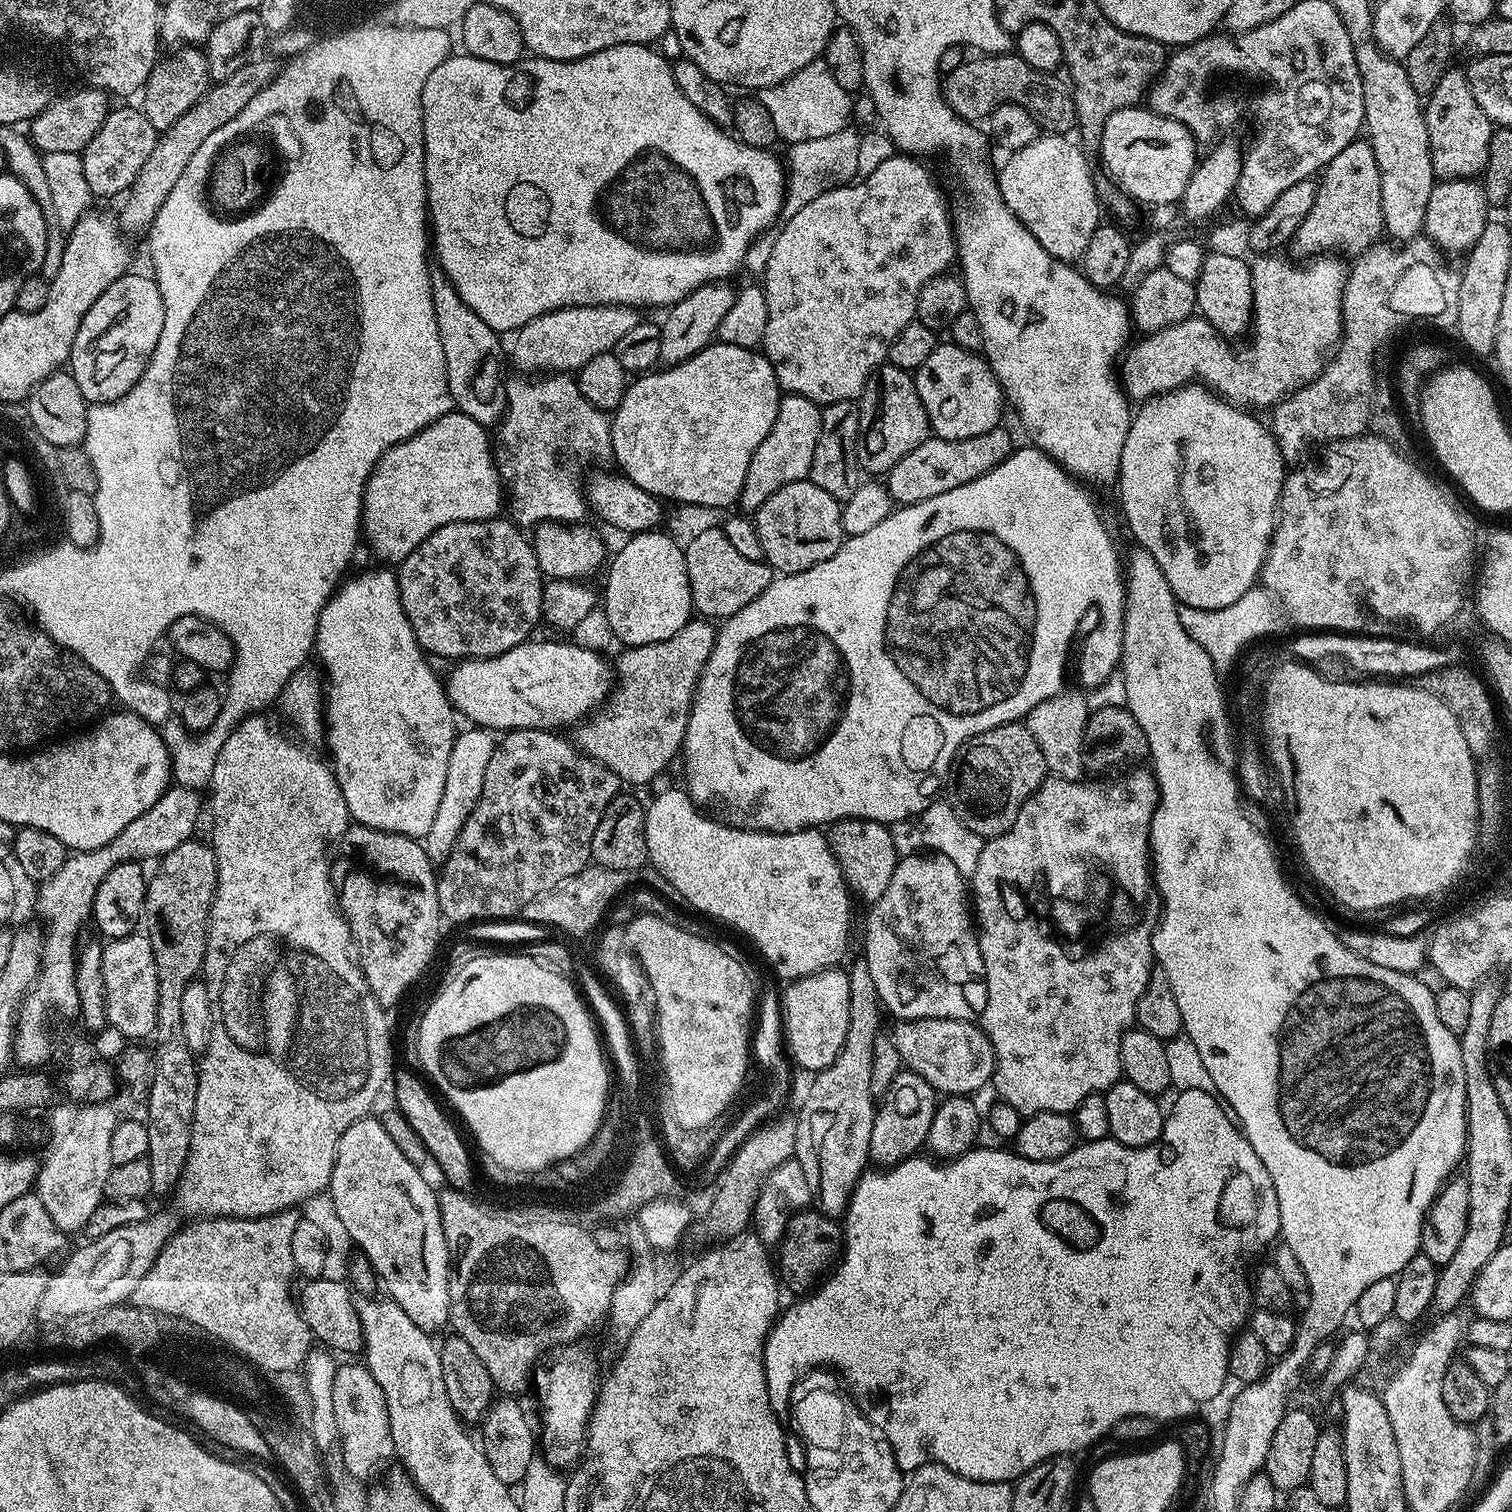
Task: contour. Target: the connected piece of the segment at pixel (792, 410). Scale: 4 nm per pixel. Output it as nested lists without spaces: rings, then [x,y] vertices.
[[[781,395],[780,409],[776,415],[774,426],[770,426],[770,434],[762,438],[762,446],[754,450],[754,458],[750,458],[750,470],[746,470],[746,482],[742,482],[742,494],[738,501],[741,513],[754,514],[782,486],[790,486],[790,482],[808,479],[808,471],[814,458],[814,446],[818,446],[818,434],[822,430],[821,405],[810,398]]]

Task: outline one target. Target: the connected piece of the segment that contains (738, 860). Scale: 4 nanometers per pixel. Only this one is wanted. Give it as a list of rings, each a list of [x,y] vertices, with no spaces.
[[[683,787],[668,788],[665,792],[658,793],[652,801],[649,799],[644,817],[646,818],[646,850],[651,867],[662,873],[666,882],[670,882],[670,886],[674,886],[689,905],[693,904],[698,911],[705,912],[708,916],[717,916],[718,919],[733,924],[738,931],[745,932],[760,947],[761,954],[772,963],[772,968],[781,976],[781,981],[797,980],[827,968],[835,968],[841,963],[840,959],[848,948],[848,927],[852,924],[853,901],[850,899],[848,884],[844,881],[840,863],[832,853],[832,845],[819,827],[803,828],[797,832],[750,832],[746,828],[732,828],[728,824],[723,824],[721,820],[713,820],[711,816],[697,808],[696,803]]]

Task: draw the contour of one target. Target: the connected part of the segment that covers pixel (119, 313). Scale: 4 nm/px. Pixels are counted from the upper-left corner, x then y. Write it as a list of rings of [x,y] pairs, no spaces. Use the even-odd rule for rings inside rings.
[[[126,274],[115,280],[90,306],[86,318],[82,318],[82,326],[78,326],[78,338],[74,338],[70,371],[74,382],[78,382],[78,390],[82,390],[84,399],[92,404],[109,404],[122,398],[142,378],[154,350],[158,346],[158,338],[164,327],[164,299],[155,279],[148,276],[132,276]]]

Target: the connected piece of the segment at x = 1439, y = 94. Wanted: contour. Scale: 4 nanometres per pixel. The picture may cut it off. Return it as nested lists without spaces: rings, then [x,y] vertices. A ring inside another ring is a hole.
[[[1449,70],[1440,79],[1432,95],[1427,97],[1424,117],[1430,138],[1432,171],[1437,177],[1440,180],[1470,180],[1479,177],[1487,166],[1494,125],[1486,118],[1482,106],[1474,102],[1468,77],[1463,71]]]

